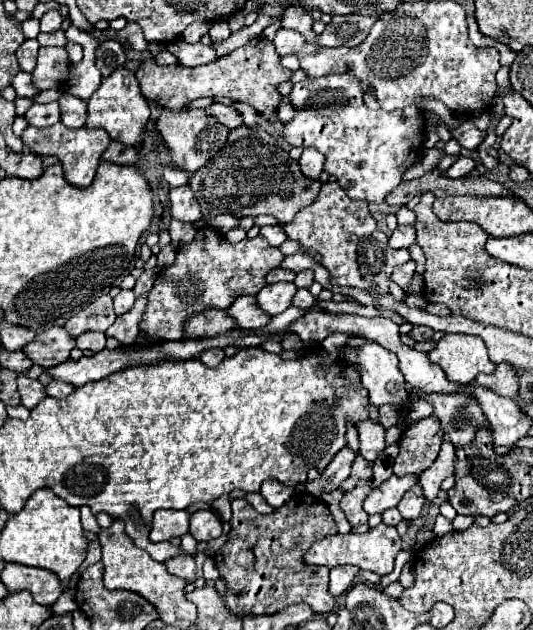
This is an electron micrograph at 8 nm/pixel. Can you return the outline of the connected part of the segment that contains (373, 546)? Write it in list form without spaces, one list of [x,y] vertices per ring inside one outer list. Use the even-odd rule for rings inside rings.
[[[380,523],[378,527],[370,529],[364,535],[348,533],[348,535],[332,535],[322,541],[316,541],[304,557],[308,565],[324,565],[328,569],[338,567],[338,565],[354,565],[358,569],[372,571],[376,575],[388,575],[394,569],[394,557],[400,549],[402,549],[402,543],[400,543],[400,535],[396,527],[388,527]]]

